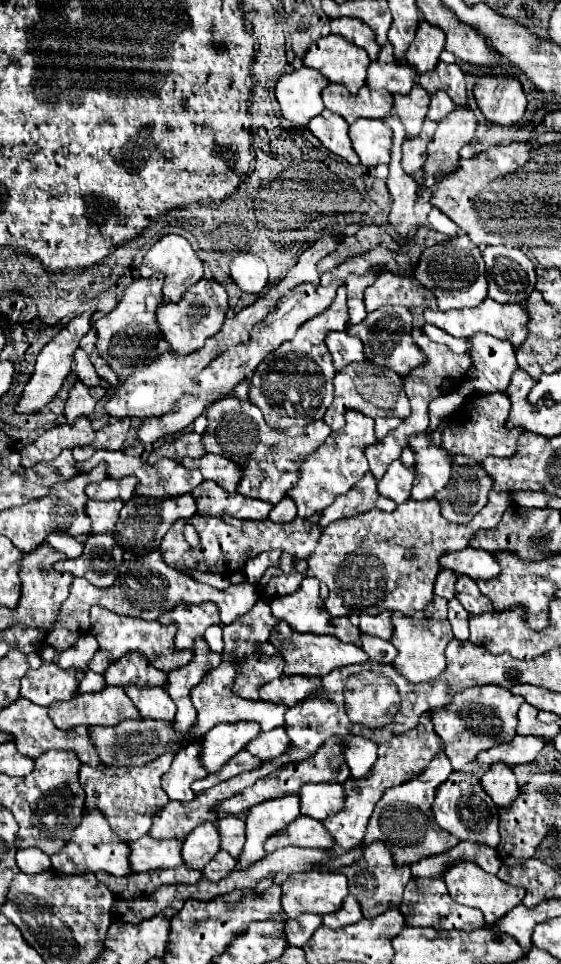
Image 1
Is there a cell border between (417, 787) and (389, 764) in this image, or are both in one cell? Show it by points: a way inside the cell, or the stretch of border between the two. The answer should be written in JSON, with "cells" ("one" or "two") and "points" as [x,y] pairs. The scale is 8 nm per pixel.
{"cells":"two","points":[[383,795],[386,790],[404,784],[404,782],[409,782],[412,778],[417,778],[420,774],[425,773],[429,769],[430,762]]}

